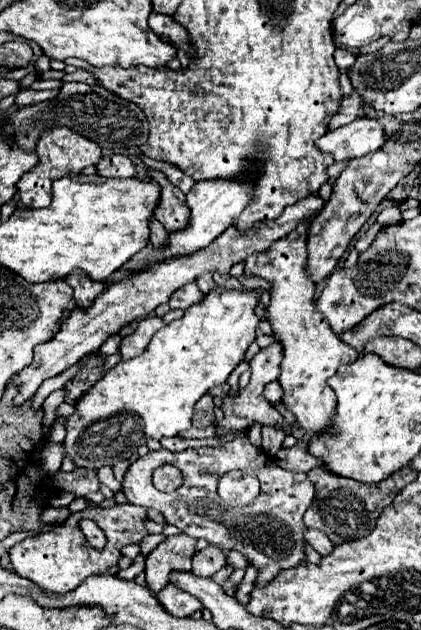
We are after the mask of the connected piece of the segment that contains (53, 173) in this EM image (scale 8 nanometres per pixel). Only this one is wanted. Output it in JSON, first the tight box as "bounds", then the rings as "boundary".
{"bounds":[17,128,101,208],"boundary":[[[55,128],[55,130],[49,130],[49,132],[43,132],[39,142],[37,142],[37,148],[35,148],[37,156],[39,156],[39,162],[37,166],[33,166],[29,172],[25,172],[21,176],[21,180],[17,182],[17,190],[19,190],[19,196],[21,196],[21,202],[27,206],[27,208],[47,208],[51,204],[51,182],[57,180],[57,178],[63,178],[63,176],[71,176],[71,174],[77,174],[81,172],[85,166],[91,166],[91,164],[97,164],[101,160],[101,146],[79,136],[77,132],[69,130],[69,128]]]}

